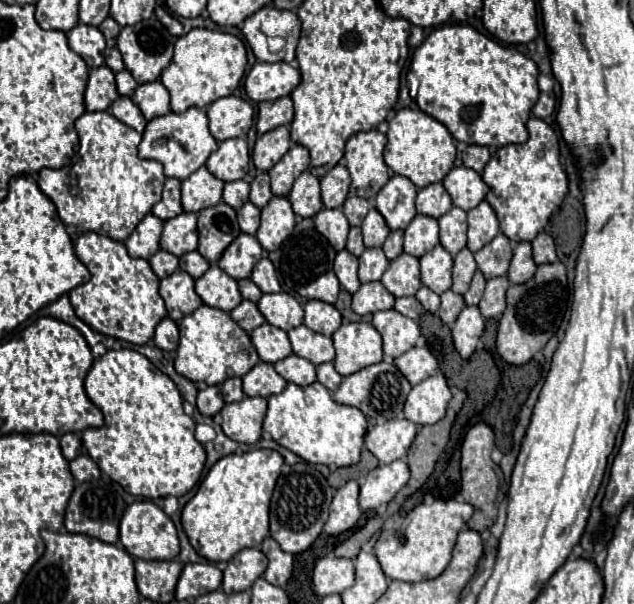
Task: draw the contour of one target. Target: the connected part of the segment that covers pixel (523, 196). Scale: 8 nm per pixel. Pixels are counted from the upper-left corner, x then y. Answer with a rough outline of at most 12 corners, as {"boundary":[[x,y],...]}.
{"boundary":[[556,132],[494,150],[486,202],[512,242],[536,238],[568,192]]}

